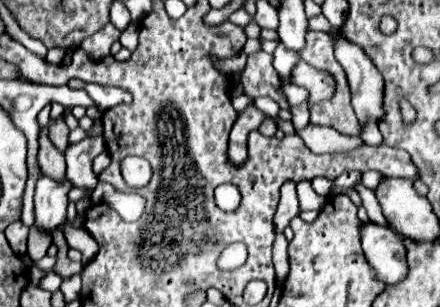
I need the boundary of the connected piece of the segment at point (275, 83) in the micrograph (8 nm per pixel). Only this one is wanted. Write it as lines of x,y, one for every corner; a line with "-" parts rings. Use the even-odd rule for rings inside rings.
256,51
252,55
248,55
246,67
242,69
242,87
244,93
252,99
256,97
272,97
282,109
288,109
288,101
284,99
284,93
280,89
280,79
278,73
272,67
272,55
264,53
264,51

